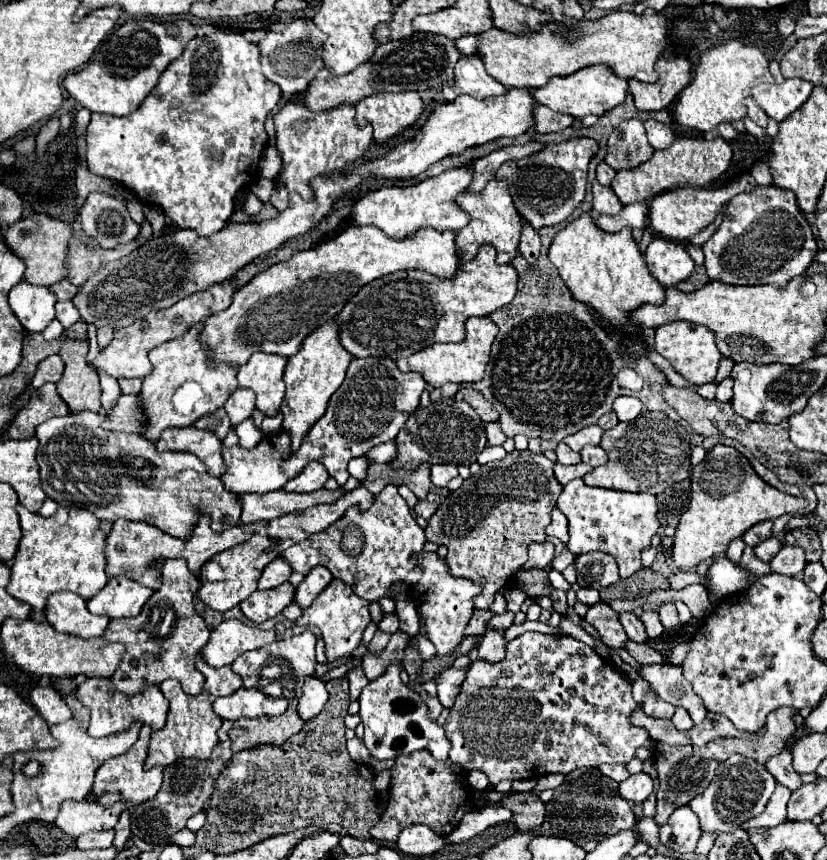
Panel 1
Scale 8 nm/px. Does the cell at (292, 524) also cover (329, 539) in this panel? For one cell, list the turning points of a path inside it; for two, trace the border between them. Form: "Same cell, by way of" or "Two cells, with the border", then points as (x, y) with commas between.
Two cells, with the border (281, 554), (288, 550), (288, 548), (299, 544), (302, 540), (306, 540), (312, 534), (323, 532), (342, 518), (348, 511), (348, 508), (352, 507)

